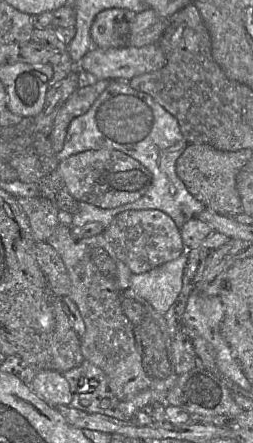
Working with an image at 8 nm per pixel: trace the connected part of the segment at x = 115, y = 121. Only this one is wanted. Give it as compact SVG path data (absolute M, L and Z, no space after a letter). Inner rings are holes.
M110 80L90 109L70 122L63 148L57 154L58 161L88 150L118 150L145 166L152 175L152 183L139 199L116 208L102 209L78 202L78 209L72 214L70 230L88 222L98 222L105 229L117 214L143 209L160 210L181 228L188 220L208 209L189 193L176 173L176 162L187 146L177 119L150 95L134 90L125 80Z

